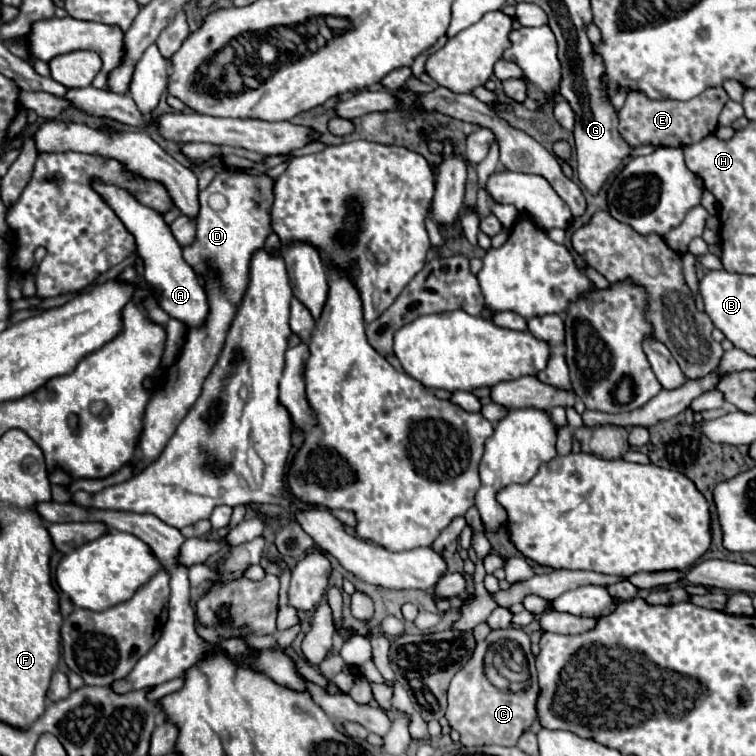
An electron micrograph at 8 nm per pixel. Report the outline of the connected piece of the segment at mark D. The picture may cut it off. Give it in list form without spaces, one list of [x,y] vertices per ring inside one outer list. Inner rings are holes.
[[[223,170],[213,178],[213,182],[205,190],[199,192],[197,236],[191,246],[183,248],[183,258],[195,270],[197,276],[205,278],[209,314],[205,318],[205,324],[191,328],[187,332],[185,346],[177,362],[167,370],[161,392],[157,390],[151,402],[147,404],[145,418],[143,418],[143,434],[139,438],[141,462],[137,466],[137,472],[141,472],[147,464],[151,464],[161,454],[169,438],[175,434],[175,428],[181,424],[183,416],[187,416],[189,408],[201,394],[203,380],[207,378],[213,364],[217,362],[229,324],[245,294],[245,288],[249,282],[251,254],[259,250],[265,244],[267,236],[271,234],[271,206],[273,206],[273,180],[267,176],[247,176],[247,174],[237,174],[235,170]],[[215,194],[221,194],[227,200],[223,208],[211,206],[211,198]],[[207,260],[215,260],[215,264],[219,264],[219,272],[223,272],[223,280],[219,280],[219,284],[223,284],[223,288],[207,280],[207,270],[205,270]]]

